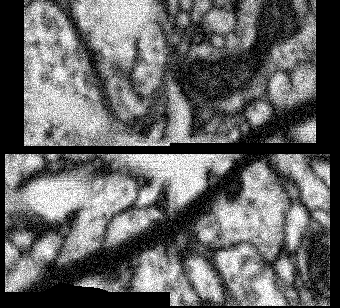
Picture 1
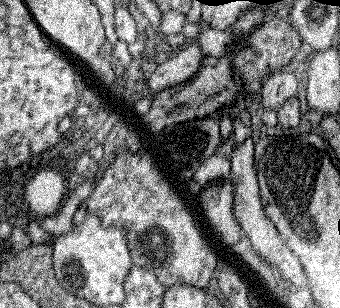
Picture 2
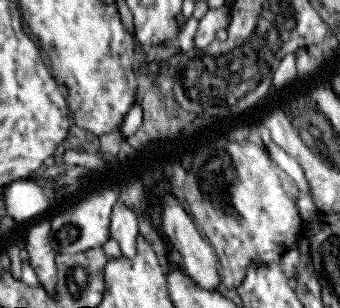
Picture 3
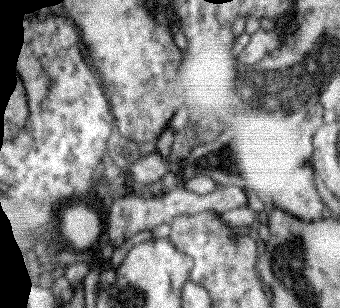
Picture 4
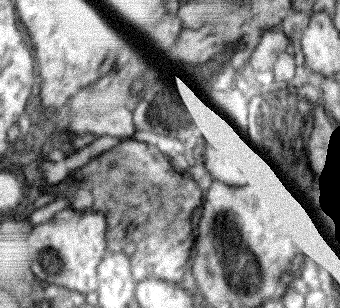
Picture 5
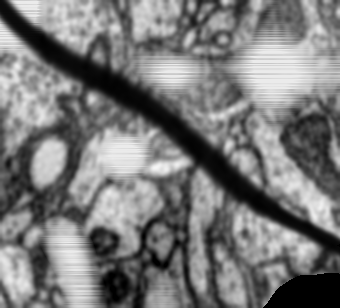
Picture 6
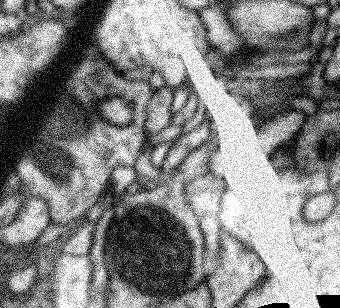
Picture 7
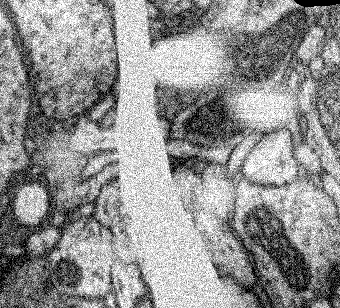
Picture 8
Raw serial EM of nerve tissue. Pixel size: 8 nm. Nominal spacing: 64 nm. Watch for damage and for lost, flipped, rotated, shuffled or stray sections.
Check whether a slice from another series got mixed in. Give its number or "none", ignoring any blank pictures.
7

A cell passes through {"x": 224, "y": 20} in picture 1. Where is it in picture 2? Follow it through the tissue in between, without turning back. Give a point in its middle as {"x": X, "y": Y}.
{"x": 178, "y": 70}

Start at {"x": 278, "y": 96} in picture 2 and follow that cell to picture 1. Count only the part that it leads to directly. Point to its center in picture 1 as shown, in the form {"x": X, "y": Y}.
{"x": 280, "y": 88}

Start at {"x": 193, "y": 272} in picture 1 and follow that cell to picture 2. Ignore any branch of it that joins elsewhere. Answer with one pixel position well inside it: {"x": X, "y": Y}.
{"x": 176, "y": 218}

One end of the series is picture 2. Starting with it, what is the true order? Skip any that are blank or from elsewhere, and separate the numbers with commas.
2, 5, 8, 4, 3, 6, 1

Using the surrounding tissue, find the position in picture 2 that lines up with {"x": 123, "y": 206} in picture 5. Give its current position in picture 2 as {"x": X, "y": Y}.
{"x": 147, "y": 221}

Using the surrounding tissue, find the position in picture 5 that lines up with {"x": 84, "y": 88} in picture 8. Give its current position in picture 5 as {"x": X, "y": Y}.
{"x": 84, "y": 69}

